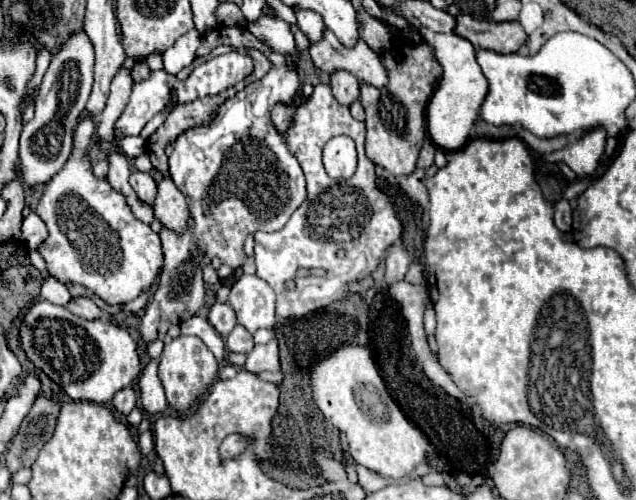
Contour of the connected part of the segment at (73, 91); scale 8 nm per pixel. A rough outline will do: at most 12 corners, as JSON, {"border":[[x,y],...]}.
{"border":[[77,32],[53,56],[19,140],[19,180],[47,184],[93,86]]}

